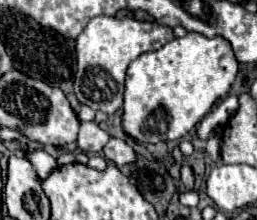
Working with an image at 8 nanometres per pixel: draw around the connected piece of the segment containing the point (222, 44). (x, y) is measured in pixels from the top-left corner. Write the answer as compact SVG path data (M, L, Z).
M188 32L154 52L144 52L126 74L122 128L142 144L180 140L210 112L216 100L228 94L236 74L238 60L232 46L218 36L204 38L198 32Z

